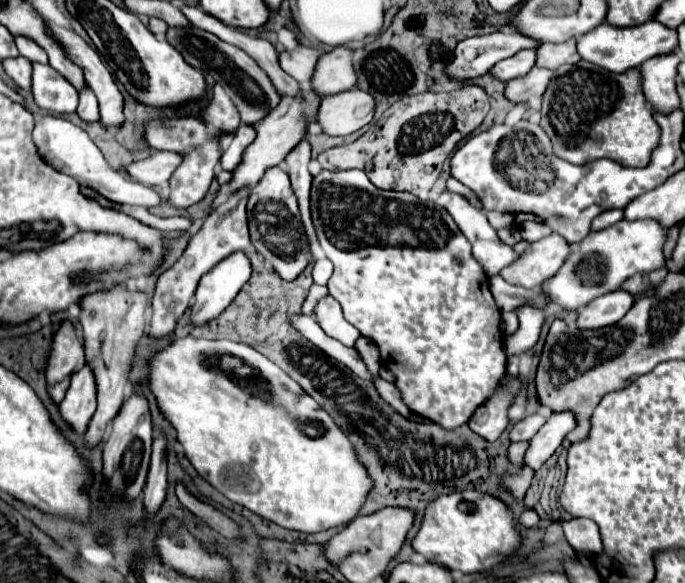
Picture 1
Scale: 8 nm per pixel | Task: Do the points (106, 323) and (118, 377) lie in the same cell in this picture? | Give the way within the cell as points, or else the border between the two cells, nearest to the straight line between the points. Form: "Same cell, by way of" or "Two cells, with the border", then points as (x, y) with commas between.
Same cell, by way of (107, 351)

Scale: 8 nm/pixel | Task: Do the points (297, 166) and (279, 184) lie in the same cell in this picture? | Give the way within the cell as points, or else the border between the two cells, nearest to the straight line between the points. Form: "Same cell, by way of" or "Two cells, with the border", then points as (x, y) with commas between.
Two cells, with the border (283, 166), (288, 173), (292, 190), (299, 204), (307, 239), (311, 243)

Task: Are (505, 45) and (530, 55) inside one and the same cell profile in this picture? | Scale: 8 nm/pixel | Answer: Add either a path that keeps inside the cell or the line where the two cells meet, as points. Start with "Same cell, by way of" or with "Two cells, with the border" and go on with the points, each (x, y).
Two cells, with the border (489, 73), (489, 71), (498, 62), (501, 62), (506, 58), (510, 58), (510, 56), (514, 56), (514, 54), (517, 54), (522, 50), (537, 49)

